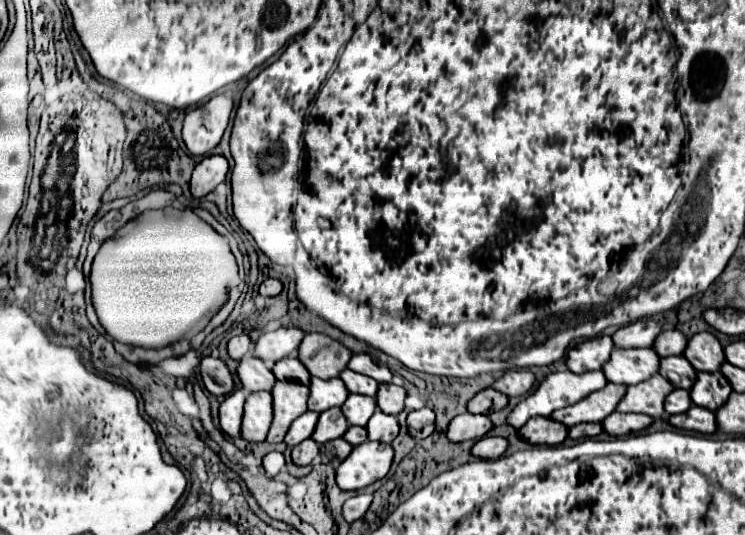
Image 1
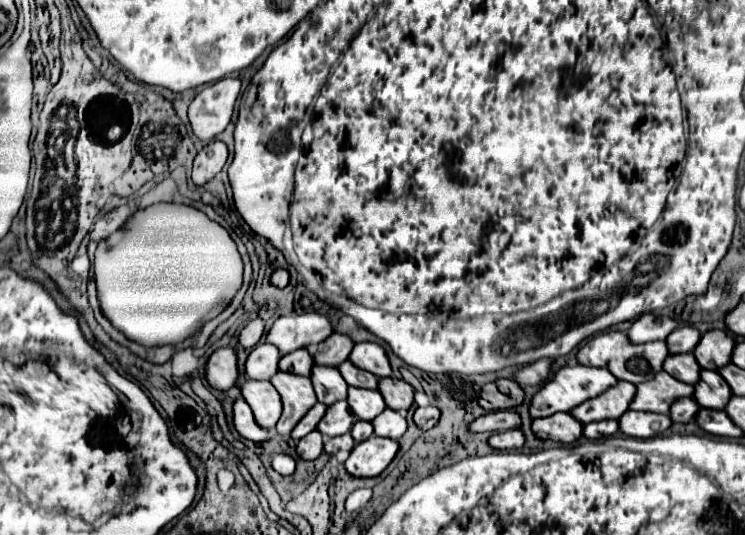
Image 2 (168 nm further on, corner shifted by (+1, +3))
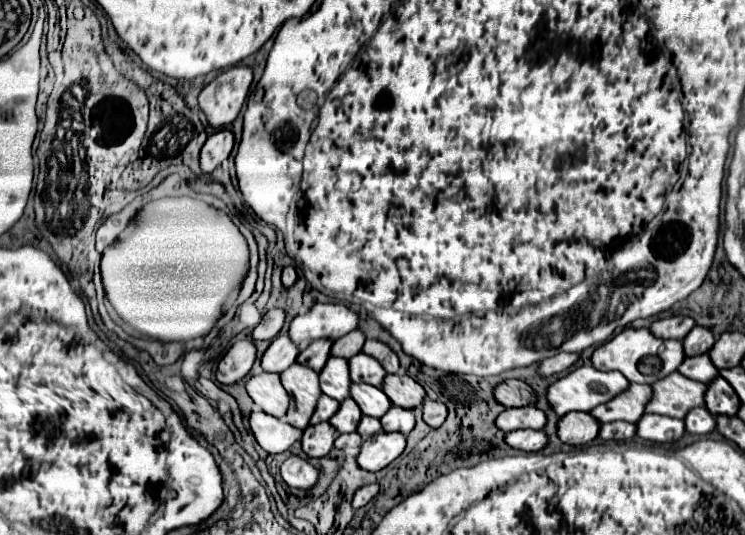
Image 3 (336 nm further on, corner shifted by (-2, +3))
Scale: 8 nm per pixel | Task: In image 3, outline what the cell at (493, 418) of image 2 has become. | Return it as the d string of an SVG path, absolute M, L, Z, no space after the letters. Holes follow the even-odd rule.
M528 405L528 407L522 407L522 409L506 409L498 415L496 419L496 425L510 433L510 431L516 431L516 429L544 429L546 425L546 413L540 411L538 407L534 405Z

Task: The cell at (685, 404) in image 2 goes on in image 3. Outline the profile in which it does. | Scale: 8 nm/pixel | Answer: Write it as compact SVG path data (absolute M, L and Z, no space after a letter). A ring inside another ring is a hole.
M696 407L694 411L690 411L684 423L686 423L686 431L694 435L708 435L716 431L716 417L710 415L706 407Z

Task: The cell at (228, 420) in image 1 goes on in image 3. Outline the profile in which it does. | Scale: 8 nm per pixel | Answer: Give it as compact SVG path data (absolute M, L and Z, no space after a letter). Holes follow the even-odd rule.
M260 409L252 411L250 427L256 435L258 445L264 451L268 451L270 455L278 455L278 453L288 451L302 437L300 429L294 429L292 425L288 425L280 419L274 419L272 415L266 415Z

